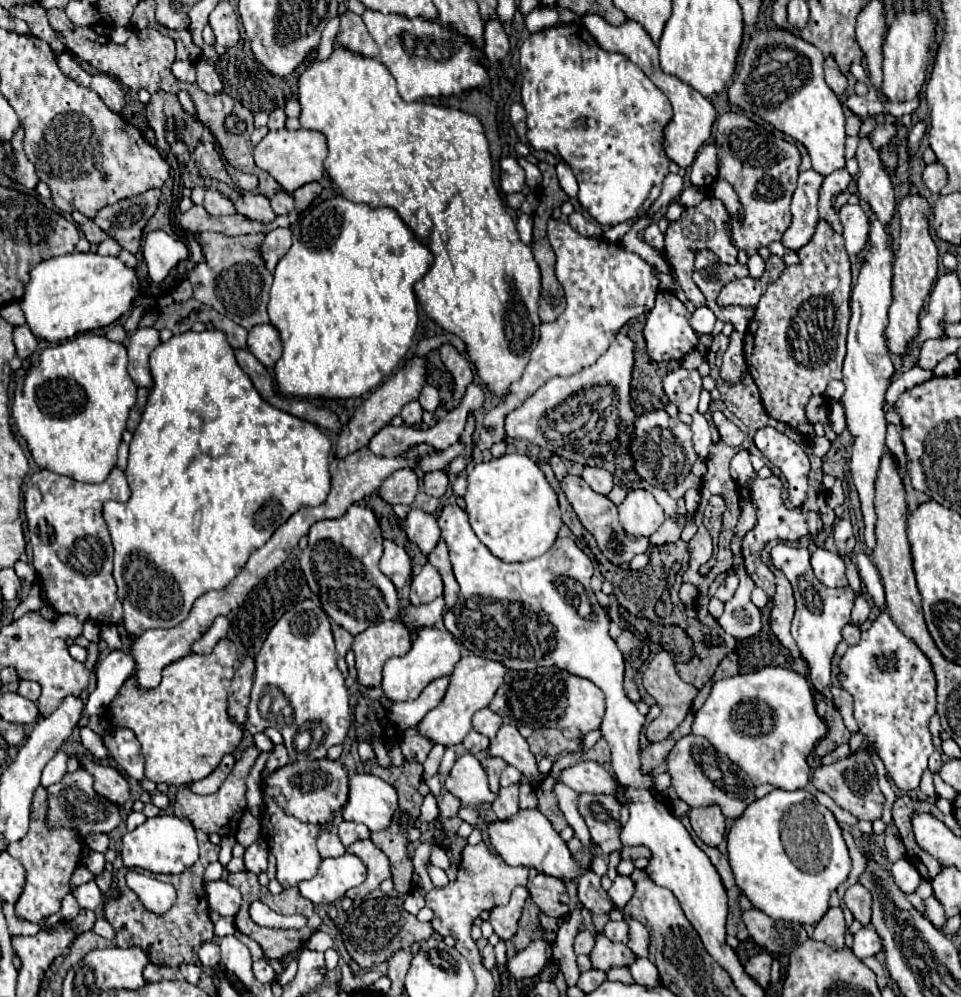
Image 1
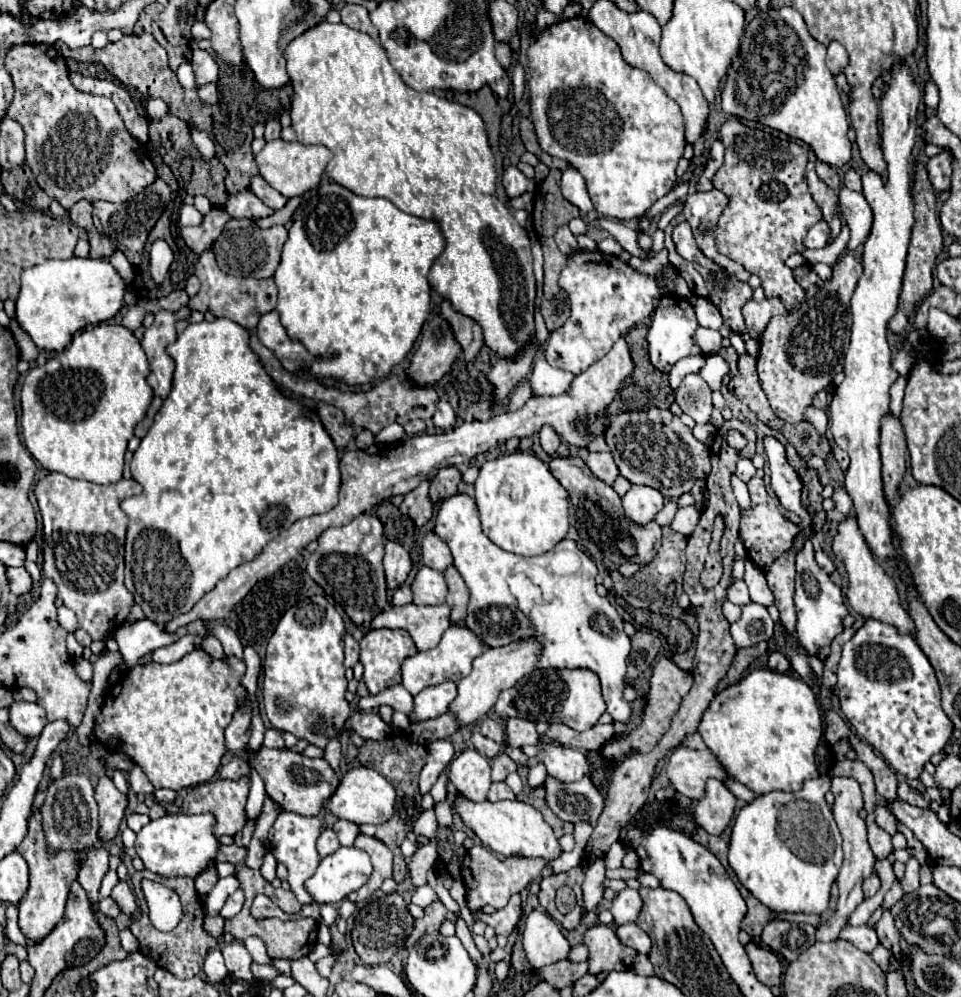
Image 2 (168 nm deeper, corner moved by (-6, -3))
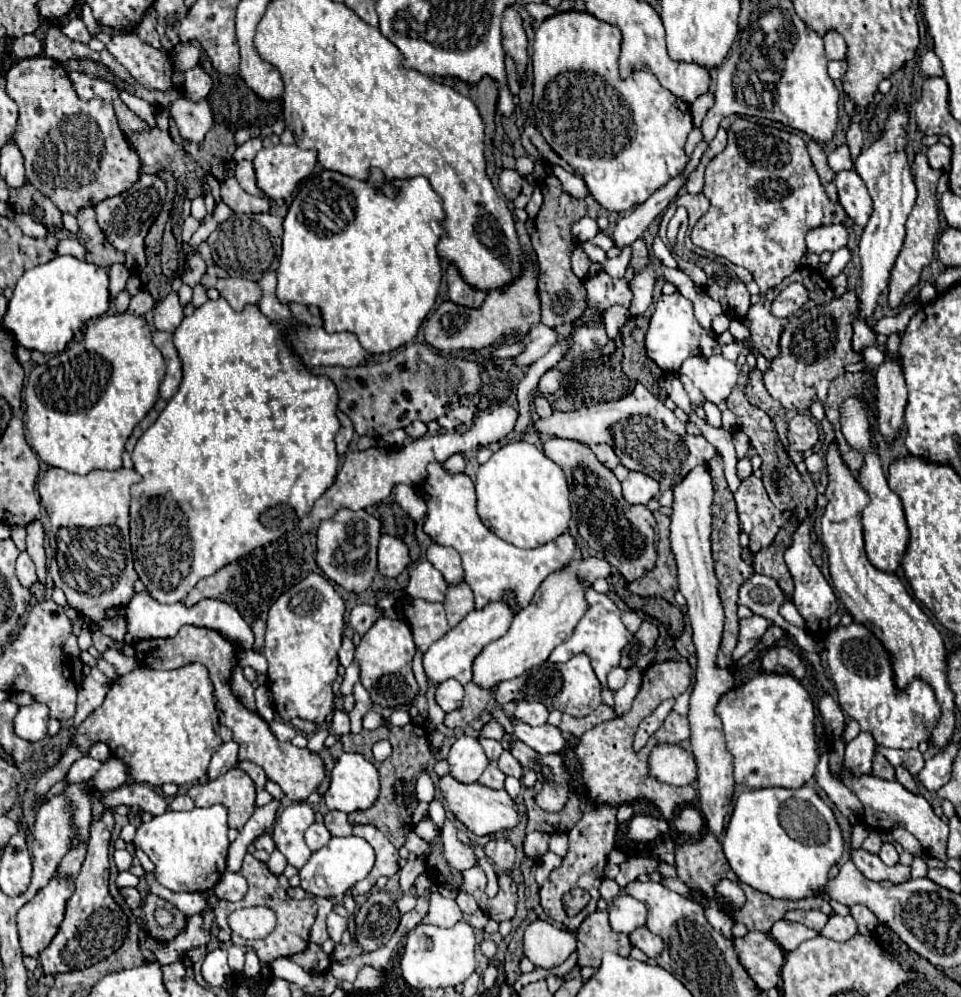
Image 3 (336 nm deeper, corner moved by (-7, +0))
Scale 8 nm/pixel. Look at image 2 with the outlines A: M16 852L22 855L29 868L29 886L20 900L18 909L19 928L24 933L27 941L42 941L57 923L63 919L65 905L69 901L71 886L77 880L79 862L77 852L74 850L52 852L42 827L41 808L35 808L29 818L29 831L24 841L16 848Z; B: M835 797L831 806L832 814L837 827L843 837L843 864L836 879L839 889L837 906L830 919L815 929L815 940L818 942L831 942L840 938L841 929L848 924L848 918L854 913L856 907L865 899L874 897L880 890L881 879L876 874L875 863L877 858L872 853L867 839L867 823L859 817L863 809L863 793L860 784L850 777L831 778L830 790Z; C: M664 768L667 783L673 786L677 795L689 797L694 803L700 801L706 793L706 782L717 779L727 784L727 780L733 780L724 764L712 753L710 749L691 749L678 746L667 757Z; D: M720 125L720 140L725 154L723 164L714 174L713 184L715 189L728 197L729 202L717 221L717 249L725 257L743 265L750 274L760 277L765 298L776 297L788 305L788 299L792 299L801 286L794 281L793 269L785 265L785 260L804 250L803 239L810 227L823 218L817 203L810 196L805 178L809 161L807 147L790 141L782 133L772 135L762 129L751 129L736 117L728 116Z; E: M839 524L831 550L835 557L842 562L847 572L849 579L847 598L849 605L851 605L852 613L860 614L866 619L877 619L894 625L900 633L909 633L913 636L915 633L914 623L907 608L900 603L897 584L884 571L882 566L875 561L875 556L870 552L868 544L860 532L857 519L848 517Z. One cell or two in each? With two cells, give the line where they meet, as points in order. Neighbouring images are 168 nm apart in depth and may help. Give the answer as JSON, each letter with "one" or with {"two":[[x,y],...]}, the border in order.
{"A":"one","B":{"two":[[875,874],[872,873],[862,883],[864,899]]},"C":"one","D":"one","E":"one"}

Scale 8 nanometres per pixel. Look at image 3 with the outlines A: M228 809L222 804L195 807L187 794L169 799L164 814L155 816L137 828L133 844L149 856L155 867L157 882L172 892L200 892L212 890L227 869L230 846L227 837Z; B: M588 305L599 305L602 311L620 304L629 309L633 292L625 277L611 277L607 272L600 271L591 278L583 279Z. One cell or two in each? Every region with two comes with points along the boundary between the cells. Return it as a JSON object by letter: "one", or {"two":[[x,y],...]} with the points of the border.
{"A":{"two":[[195,807],[183,811],[168,809]]},"B":"one"}

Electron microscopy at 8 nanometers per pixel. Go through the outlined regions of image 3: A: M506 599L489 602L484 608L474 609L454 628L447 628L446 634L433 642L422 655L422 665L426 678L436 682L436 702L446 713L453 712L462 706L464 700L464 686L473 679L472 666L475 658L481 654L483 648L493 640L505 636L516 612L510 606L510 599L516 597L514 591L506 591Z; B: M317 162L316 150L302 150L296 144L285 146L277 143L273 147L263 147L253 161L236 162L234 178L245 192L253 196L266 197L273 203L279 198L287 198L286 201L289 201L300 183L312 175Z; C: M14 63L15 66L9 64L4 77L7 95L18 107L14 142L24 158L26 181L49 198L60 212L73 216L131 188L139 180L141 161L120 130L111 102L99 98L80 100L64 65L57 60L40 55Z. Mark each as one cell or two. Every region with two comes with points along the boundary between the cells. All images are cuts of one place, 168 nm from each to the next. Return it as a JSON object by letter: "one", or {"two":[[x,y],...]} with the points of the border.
{"A":{"two":[[437,684],[452,677],[463,687]]},"B":{"two":[[252,161],[256,185],[265,196]]},"C":"one"}

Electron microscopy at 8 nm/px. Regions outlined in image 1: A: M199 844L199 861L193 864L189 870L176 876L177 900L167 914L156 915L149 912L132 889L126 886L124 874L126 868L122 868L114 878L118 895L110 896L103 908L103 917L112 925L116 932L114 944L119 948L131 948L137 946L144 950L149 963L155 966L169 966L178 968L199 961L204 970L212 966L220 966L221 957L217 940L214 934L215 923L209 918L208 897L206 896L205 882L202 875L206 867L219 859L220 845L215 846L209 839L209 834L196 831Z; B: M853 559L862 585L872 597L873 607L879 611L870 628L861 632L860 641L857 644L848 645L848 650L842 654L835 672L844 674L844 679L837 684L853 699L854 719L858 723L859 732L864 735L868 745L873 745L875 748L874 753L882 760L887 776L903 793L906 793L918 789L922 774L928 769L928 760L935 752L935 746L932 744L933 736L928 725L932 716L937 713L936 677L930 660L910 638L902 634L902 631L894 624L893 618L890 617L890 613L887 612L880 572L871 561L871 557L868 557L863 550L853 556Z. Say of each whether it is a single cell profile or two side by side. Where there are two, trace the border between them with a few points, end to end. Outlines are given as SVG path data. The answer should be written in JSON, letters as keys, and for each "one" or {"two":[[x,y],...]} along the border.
{"A":{"two":[[215,940],[206,940],[201,944],[197,951],[199,960]]},"B":"one"}

